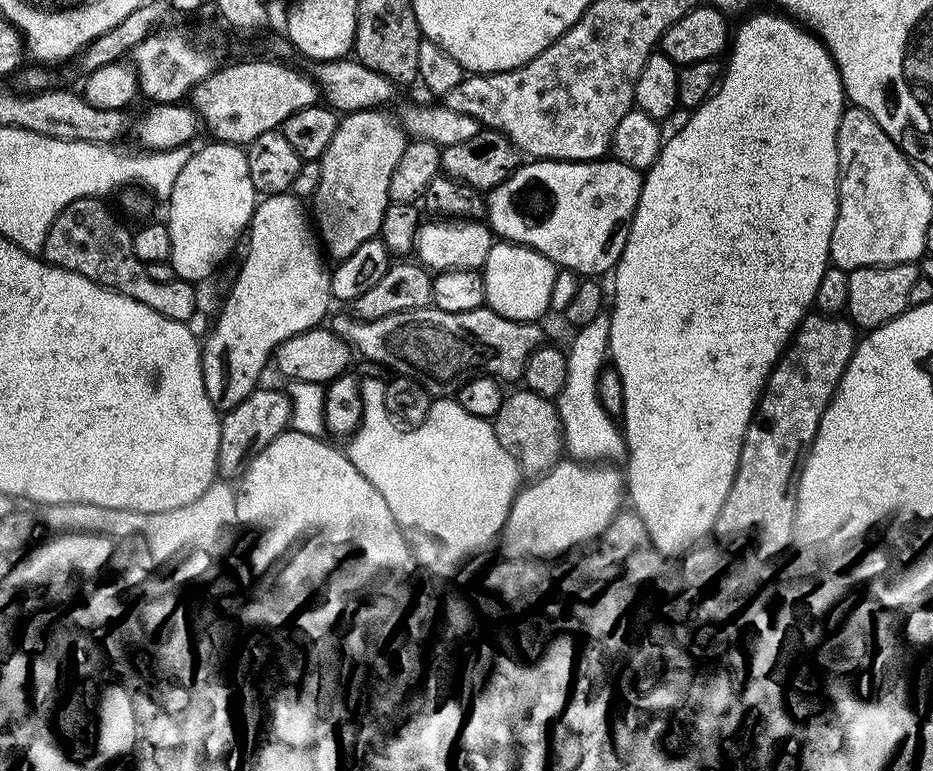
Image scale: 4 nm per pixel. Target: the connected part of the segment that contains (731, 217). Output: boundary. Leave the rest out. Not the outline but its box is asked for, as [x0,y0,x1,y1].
[608,11,846,558]

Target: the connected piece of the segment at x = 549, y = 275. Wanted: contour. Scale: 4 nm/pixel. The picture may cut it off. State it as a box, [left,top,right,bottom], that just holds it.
[482,243,557,324]

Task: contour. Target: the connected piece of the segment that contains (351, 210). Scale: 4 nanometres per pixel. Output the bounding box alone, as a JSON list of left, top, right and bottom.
[312,109,407,262]

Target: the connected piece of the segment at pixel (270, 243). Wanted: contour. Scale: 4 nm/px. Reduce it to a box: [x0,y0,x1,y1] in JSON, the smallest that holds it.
[200,194,333,414]

